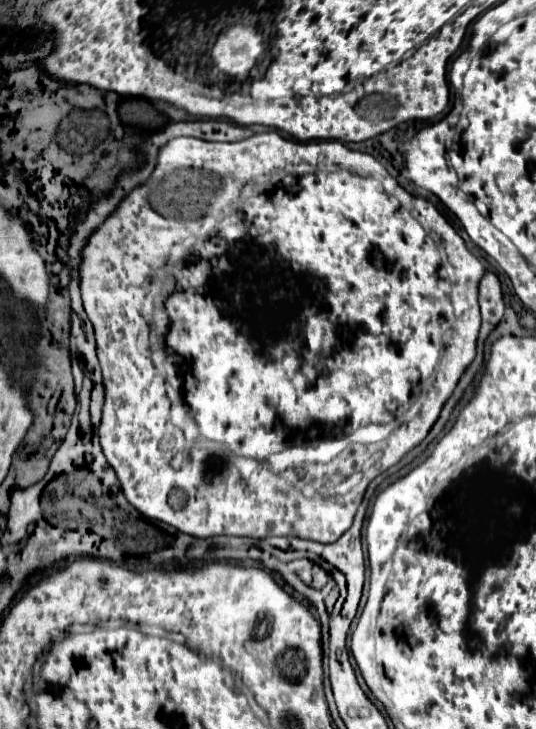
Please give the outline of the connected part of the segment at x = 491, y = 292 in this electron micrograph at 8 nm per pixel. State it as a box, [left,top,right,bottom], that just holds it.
[478,271,504,341]

